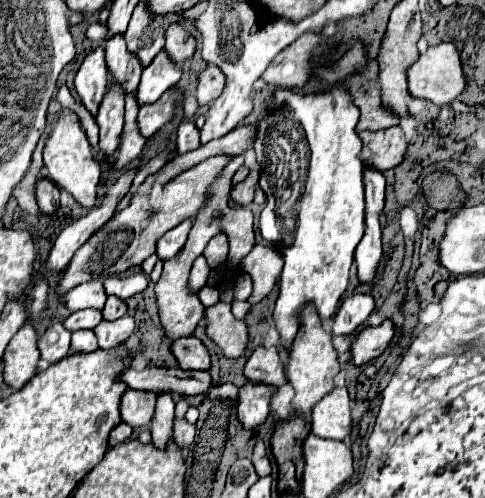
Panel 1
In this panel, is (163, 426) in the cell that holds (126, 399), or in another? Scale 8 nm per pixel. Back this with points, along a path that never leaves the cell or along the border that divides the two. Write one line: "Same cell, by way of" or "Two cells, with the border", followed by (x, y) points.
Two cells, with the border (150, 427), (151, 420), (153, 419), (154, 414), (156, 393)

